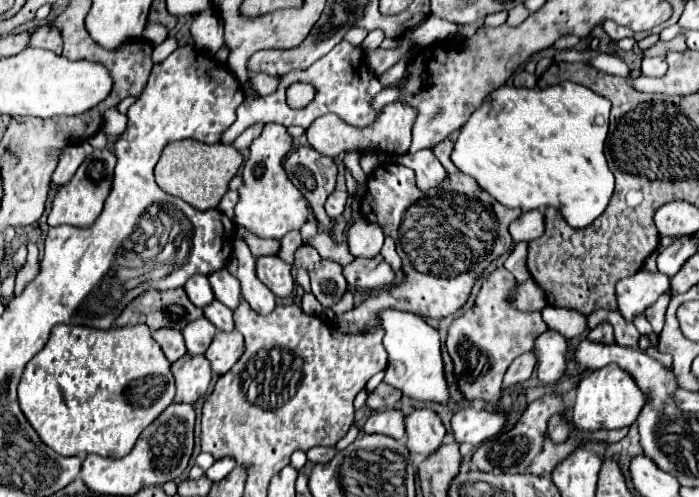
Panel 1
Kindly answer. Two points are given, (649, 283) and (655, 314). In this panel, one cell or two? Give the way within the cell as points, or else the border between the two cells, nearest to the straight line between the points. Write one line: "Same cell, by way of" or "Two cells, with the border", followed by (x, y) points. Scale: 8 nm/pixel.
Two cells, with the border (644, 314), (644, 312), (652, 304), (654, 304), (654, 302), (656, 302), (656, 300), (666, 290), (670, 289)

